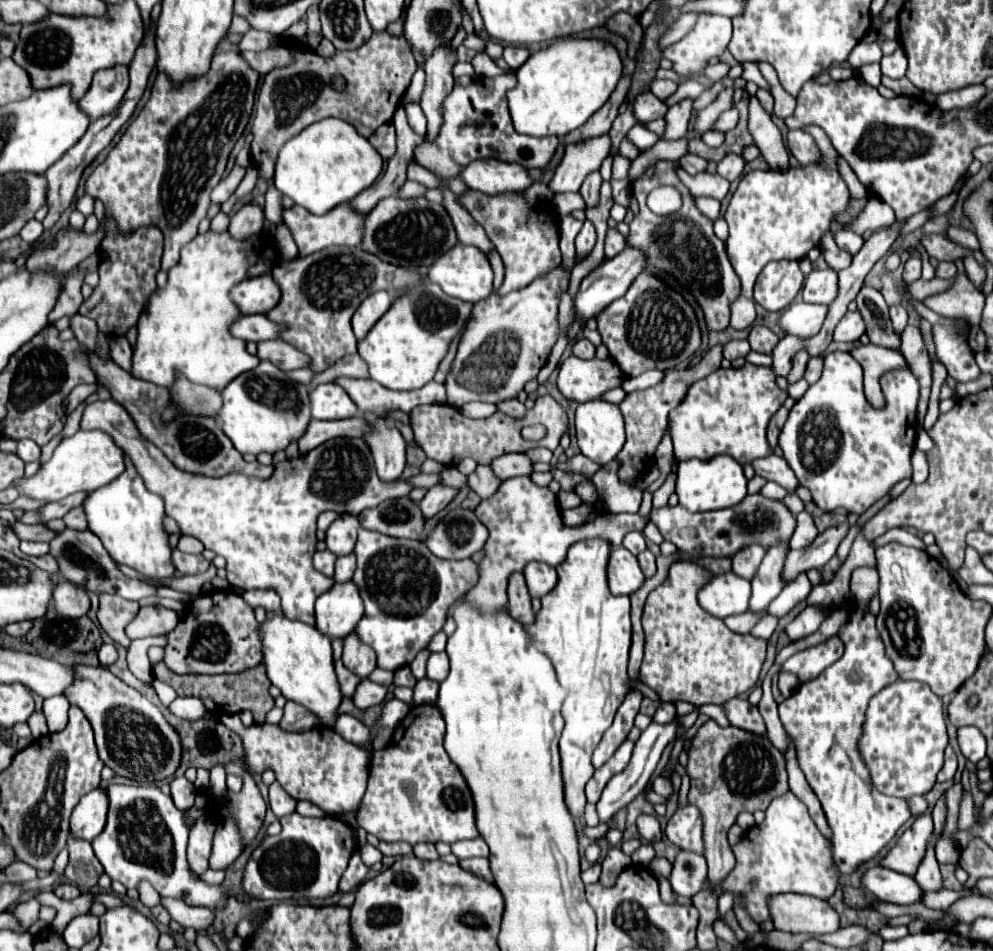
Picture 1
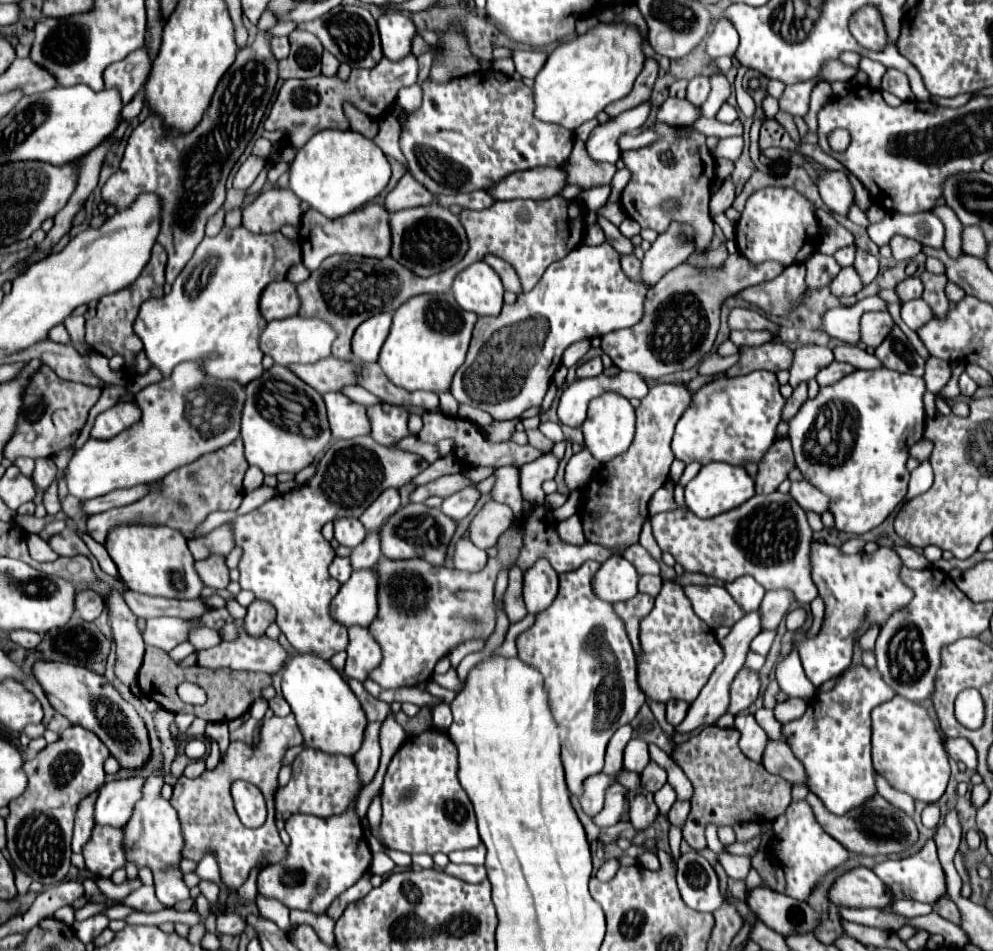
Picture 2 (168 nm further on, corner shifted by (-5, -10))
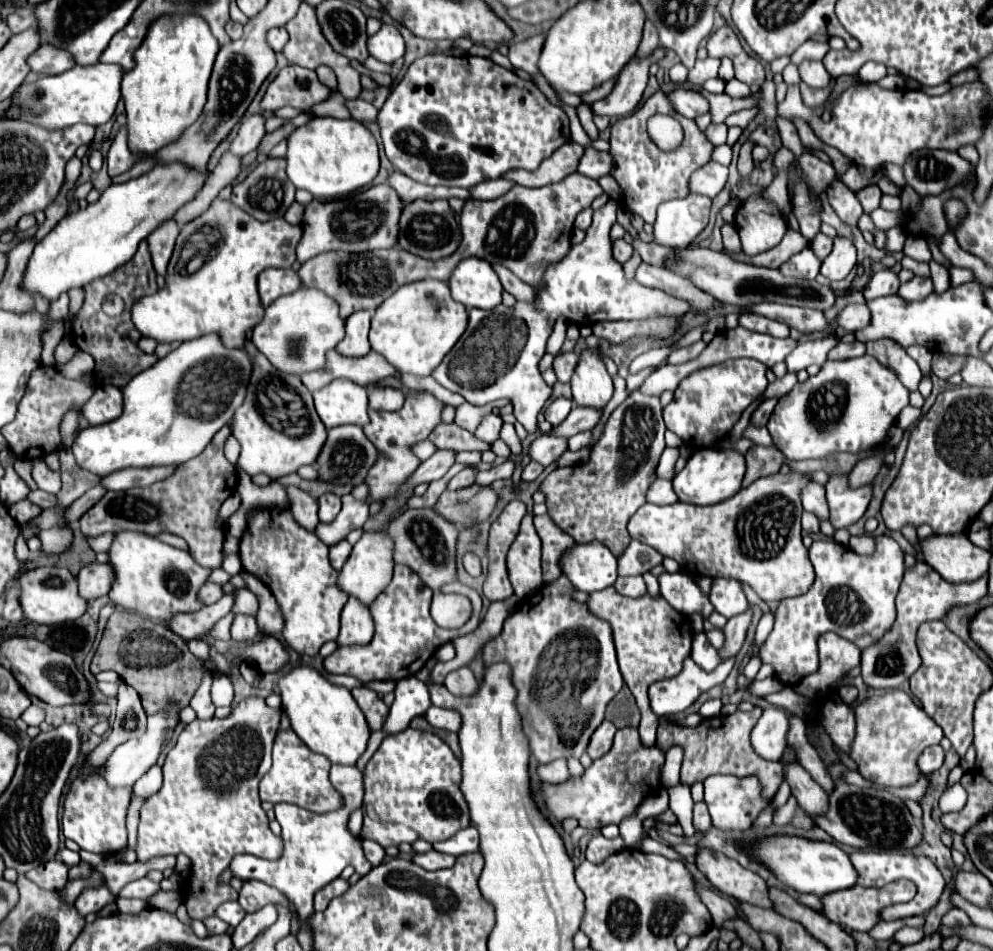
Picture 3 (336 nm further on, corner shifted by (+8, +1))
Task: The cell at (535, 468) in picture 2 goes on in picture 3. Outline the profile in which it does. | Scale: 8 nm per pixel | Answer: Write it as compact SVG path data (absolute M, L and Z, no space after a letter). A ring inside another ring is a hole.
M541 435L541 437L537 437L537 439L529 445L527 455L529 455L531 461L547 467L547 465L551 465L553 461L557 461L565 451L567 451L567 439Z

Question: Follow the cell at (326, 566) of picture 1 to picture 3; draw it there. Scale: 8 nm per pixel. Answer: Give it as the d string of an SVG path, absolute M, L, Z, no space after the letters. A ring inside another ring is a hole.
M339 541L339 543L331 545L331 547L329 547L329 561L331 561L331 567L339 571L339 569L343 567L343 563L345 563L345 559L347 559L349 553L351 553L351 545L349 545L347 541Z

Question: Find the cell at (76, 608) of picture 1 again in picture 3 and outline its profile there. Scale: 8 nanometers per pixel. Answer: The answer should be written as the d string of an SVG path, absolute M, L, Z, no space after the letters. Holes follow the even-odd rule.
M91 563L79 571L77 583L79 583L79 595L85 601L93 601L101 595L107 595L111 585L111 567L107 567L107 563L105 565Z

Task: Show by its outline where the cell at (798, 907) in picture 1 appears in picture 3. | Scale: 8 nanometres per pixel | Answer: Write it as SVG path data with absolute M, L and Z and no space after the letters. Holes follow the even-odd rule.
M699 849L697 867L719 893L749 905L773 909L767 883L757 873L741 867L737 861L725 857L723 853Z

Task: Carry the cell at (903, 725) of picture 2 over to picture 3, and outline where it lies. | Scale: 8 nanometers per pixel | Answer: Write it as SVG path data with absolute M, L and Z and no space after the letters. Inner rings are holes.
M929 747L925 749L919 759L917 759L917 767L919 767L919 773L921 775L929 775L933 771L937 771L941 765L943 765L943 749L941 747Z

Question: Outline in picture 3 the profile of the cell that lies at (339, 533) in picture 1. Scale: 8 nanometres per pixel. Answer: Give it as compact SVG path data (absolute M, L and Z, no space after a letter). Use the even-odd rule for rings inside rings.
M325 493L319 497L319 521L321 523L331 523L331 519L335 519L339 511L341 511L341 503L337 495Z

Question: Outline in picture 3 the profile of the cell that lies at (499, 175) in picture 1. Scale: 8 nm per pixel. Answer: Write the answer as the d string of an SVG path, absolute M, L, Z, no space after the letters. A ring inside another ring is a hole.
M569 141L563 147L559 147L551 157L543 159L543 163L535 169L535 171L507 171L501 179L513 181L515 185L523 185L523 187L545 187L551 183L557 183L559 179L575 173L577 163L583 155L583 147Z

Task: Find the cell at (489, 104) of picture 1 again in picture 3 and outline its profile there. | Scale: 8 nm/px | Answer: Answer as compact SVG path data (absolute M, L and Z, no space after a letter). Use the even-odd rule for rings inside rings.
M425 55L415 59L407 73L403 75L403 79L393 87L391 95L387 97L385 105L379 111L377 123L381 127L381 139L385 145L385 155L387 159L393 163L395 169L399 169L401 173L405 173L407 177L419 181L419 183L427 183L427 185L447 185L447 187L473 187L475 183L487 181L487 179L499 179L505 171L509 169L527 169L527 171L535 171L535 167L539 167L539 163L543 159L547 159L547 155L553 155L553 151L557 151L563 143L567 143L571 139L569 135L569 119L563 113L563 109L551 105L547 101L547 97L537 89L537 85L533 85L533 81L519 77L517 73L493 63L491 59L485 57L473 57L473 55L461 55L461 57L447 57L447 55Z

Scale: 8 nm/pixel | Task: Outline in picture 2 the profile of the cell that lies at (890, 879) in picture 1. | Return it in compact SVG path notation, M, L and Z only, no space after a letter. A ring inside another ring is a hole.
M858 866L836 878L828 900L838 908L882 908L892 902L892 892L872 870Z

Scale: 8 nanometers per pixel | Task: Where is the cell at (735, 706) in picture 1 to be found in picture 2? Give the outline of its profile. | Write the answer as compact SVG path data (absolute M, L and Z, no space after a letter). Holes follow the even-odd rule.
M770 740L766 746L762 764L770 774L778 774L794 786L808 784L804 782L804 766L800 766L800 760L792 754L792 750L784 742Z

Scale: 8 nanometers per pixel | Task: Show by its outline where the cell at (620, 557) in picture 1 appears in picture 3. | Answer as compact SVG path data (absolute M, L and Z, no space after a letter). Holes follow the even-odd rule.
M599 541L575 545L571 551L565 551L561 569L569 581L585 593L607 589L617 579L617 559Z

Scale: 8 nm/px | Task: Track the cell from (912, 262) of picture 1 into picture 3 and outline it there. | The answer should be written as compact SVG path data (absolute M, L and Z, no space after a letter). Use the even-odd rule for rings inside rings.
M881 269L871 277L869 287L863 291L865 299L875 299L875 297L885 297L885 295L895 295L899 289L901 281L897 277L897 273L893 273L891 269Z

